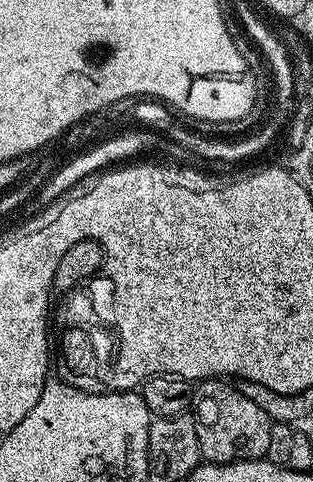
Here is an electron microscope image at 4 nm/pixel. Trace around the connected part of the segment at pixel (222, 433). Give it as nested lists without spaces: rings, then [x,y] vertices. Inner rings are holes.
[[[203,381],[194,388],[190,414],[194,416],[200,453],[208,463],[236,463],[262,459],[269,446],[272,420],[227,381]]]

